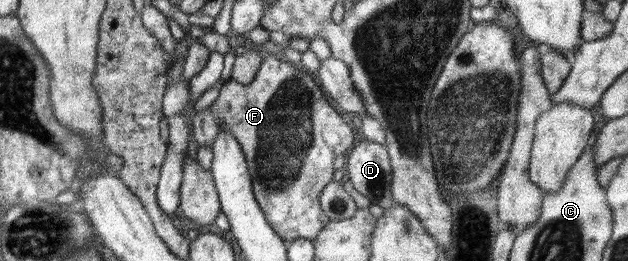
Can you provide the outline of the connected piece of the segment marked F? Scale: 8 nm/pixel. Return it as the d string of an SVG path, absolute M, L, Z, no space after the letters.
M266 56L251 84L244 86L231 79L219 89L220 95L212 106L193 116L194 144L198 149L212 148L222 130L234 136L244 153L256 202L274 232L286 242L297 238L316 240L318 233L330 222L321 210L319 196L332 181L334 159L352 149L356 131L330 106L323 90L314 83L314 77L280 56Z

